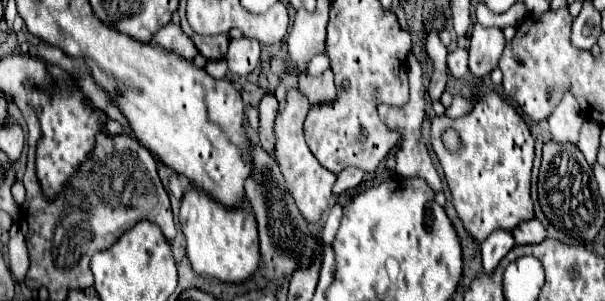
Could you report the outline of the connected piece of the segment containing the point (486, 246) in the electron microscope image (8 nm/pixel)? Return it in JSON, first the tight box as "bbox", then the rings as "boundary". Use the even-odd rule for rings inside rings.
{"bbox":[482,231,514,273],"boundary":[[[494,231],[484,243],[482,243],[482,263],[484,271],[492,273],[494,267],[500,263],[500,259],[514,247],[514,237],[508,231]]]}

